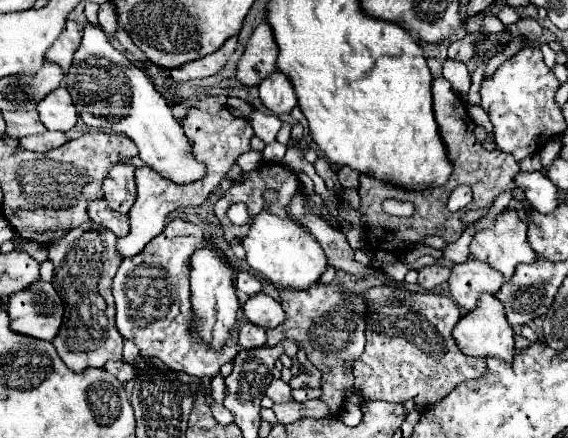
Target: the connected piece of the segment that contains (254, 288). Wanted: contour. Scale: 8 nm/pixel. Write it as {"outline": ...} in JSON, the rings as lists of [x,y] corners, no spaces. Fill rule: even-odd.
{"outline":[[[240,271],[236,275],[236,289],[244,299],[248,299],[248,297],[256,295],[258,291],[262,291],[262,283],[250,271]]]}

